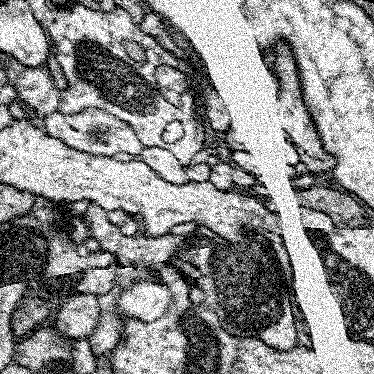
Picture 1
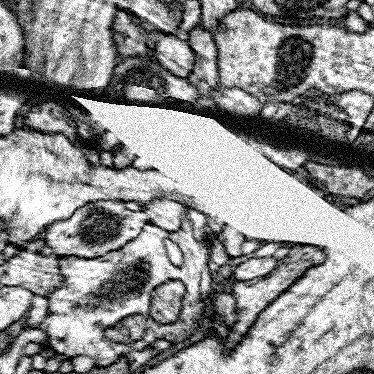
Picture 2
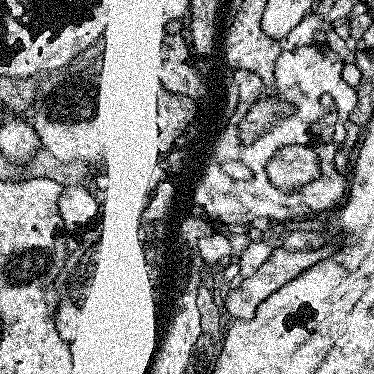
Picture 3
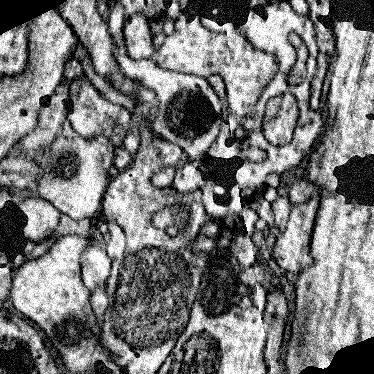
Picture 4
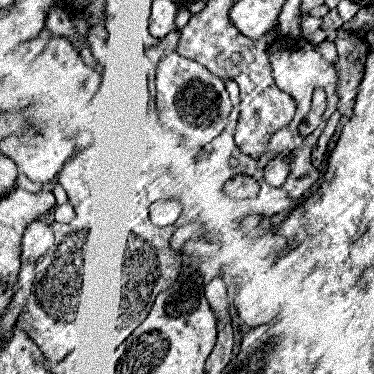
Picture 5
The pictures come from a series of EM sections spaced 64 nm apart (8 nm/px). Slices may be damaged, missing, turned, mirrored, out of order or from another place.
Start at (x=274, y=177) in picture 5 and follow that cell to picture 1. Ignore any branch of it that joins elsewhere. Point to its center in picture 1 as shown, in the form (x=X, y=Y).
(x=172, y=82)

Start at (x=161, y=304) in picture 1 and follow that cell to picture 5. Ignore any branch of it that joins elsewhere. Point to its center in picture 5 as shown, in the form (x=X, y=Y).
(x=39, y=239)

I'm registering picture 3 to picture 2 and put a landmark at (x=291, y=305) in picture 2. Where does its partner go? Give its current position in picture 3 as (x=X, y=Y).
(x=304, y=294)

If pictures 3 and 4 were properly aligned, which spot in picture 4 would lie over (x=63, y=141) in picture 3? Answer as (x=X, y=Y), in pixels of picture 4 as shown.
(x=69, y=199)

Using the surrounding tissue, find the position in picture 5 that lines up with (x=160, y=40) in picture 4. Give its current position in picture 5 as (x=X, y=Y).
(x=182, y=22)

